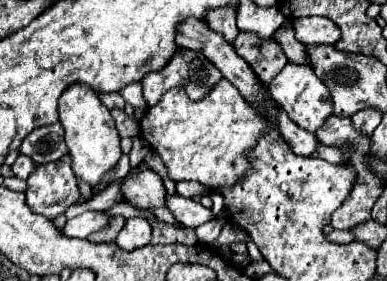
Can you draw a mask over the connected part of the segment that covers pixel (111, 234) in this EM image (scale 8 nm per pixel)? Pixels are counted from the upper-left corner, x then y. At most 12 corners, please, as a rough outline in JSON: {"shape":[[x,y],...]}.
{"shape":[[113,217],[105,229],[91,233],[91,243],[113,243],[125,217]]}

